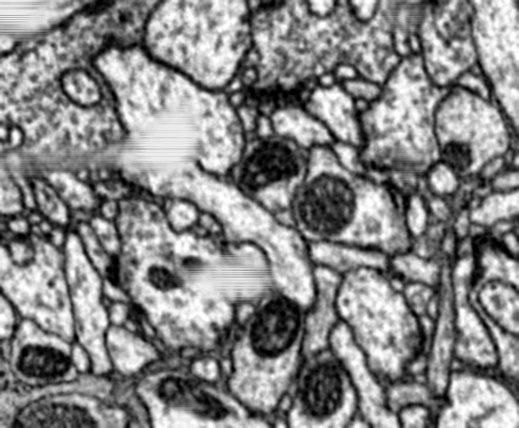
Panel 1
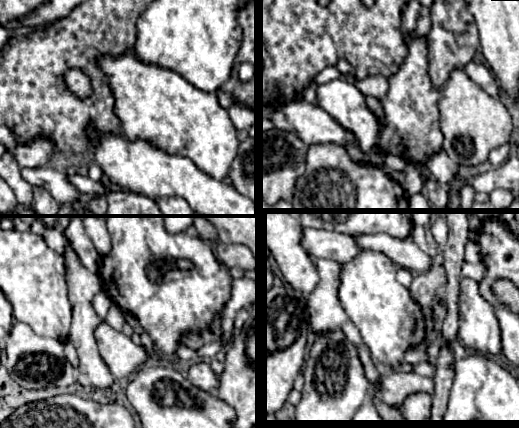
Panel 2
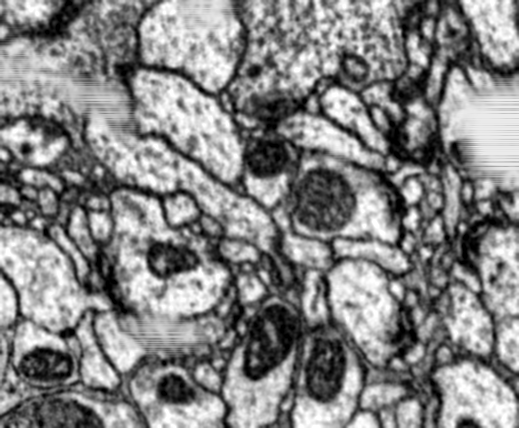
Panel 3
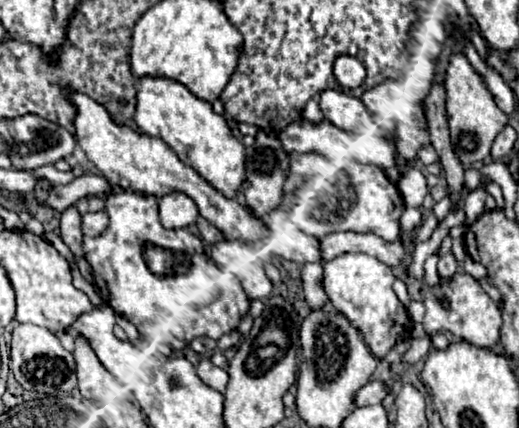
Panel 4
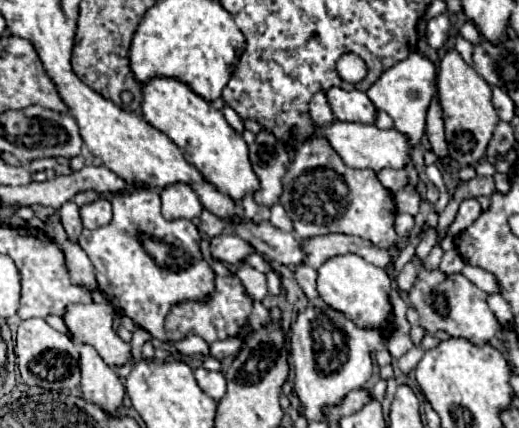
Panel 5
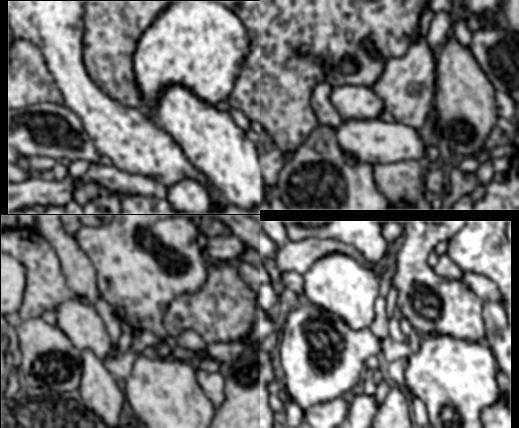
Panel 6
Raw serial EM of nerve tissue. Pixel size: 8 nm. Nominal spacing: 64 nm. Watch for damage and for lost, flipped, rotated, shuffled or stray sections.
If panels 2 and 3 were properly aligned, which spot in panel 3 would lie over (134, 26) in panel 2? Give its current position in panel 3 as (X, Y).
(140, 27)

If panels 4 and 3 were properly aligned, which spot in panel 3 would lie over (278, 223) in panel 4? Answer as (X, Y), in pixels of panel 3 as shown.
(278, 216)

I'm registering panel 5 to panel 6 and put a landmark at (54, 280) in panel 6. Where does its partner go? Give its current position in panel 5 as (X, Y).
(54, 279)

